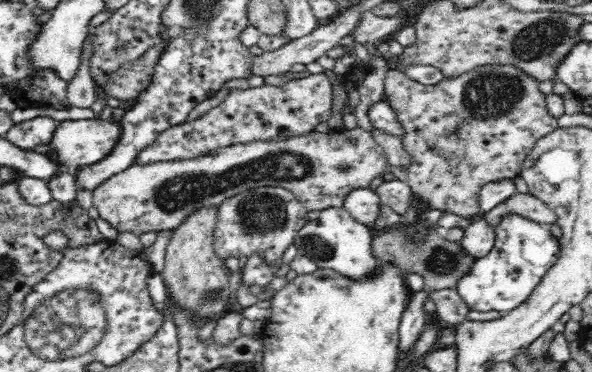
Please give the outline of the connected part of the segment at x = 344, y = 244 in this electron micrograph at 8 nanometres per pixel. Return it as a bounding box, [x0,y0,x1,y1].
[294,207,380,279]

